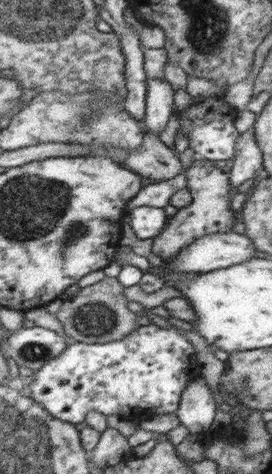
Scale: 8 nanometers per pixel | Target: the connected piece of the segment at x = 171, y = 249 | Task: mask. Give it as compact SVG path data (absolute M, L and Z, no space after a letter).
M195 157L192 165L183 173L187 178L192 202L187 207L178 209L177 214L170 218L164 231L156 235L153 240L151 252L160 256L165 263L170 263L172 257L176 257L184 247L204 235L231 231L239 220L239 213L232 212L230 208L232 186L230 186L229 175L218 168L215 162Z

